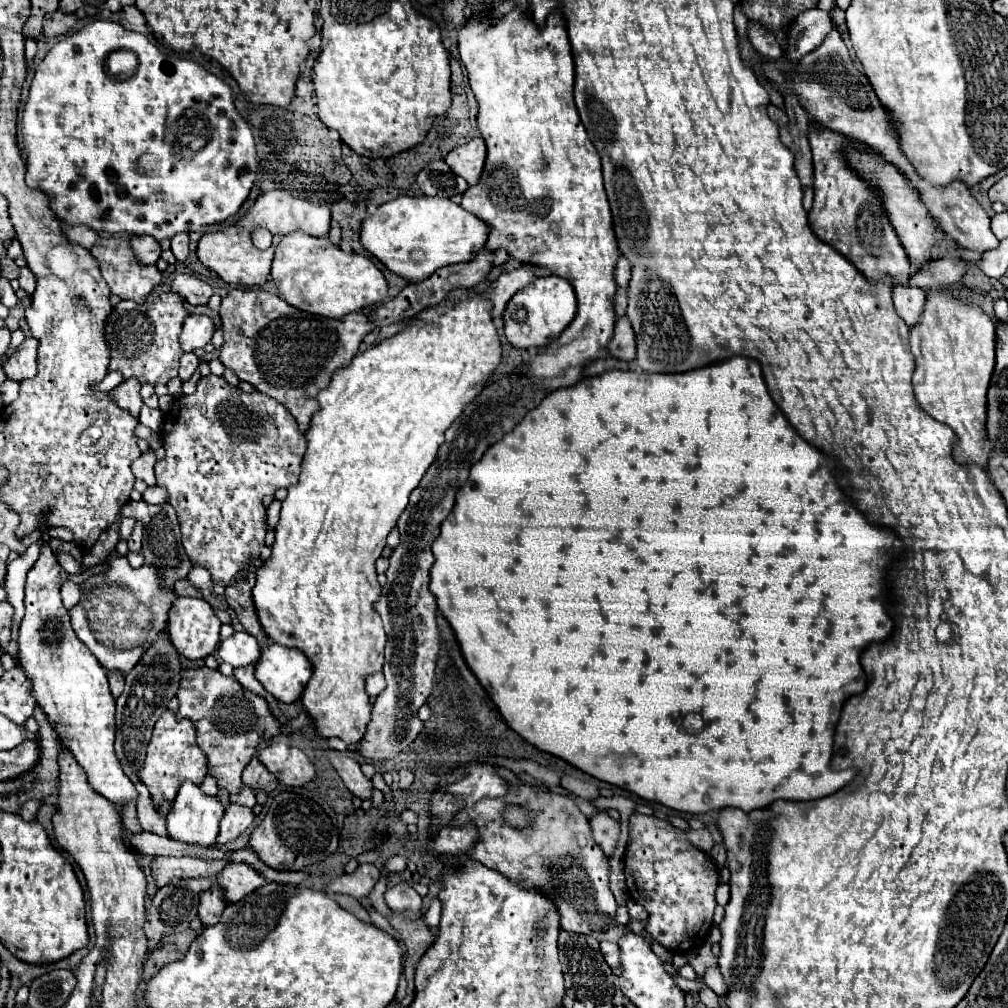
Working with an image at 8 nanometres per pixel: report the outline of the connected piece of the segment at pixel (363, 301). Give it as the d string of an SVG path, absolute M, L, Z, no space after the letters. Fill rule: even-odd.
M289 233L281 239L275 249L271 279L289 305L331 319L381 303L389 289L383 273L369 257L345 253L327 237L309 237L305 233Z

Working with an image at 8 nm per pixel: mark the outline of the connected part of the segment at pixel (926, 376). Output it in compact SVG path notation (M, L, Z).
M931 289L919 323L911 327L909 347L915 357L913 389L917 403L933 419L955 429L957 461L987 467L991 445L985 437L985 411L987 387L995 367L995 321L979 305L955 297L951 289Z

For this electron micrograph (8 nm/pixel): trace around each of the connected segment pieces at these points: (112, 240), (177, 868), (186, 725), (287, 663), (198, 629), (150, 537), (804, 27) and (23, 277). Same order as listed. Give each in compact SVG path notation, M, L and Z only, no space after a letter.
M109 237L109 239L99 239L93 245L93 257L97 259L99 267L101 267L101 275L107 281L111 293L119 295L121 299L131 299L135 303L145 301L145 297L151 293L151 289L155 285L161 283L163 273L155 267L155 265L141 265L133 251L129 249L129 241L121 239L121 237Z
M155 857L151 861L153 877L157 887L165 887L171 877L195 879L211 877L215 879L227 865L227 859L199 859L199 857Z
M165 709L163 715L159 717L159 721L155 723L153 737L147 747L145 765L139 771L139 779L147 785L155 807L163 799L173 801L183 781L193 781L193 783L201 785L203 777L207 775L207 757L205 757L203 749L197 745L195 737L197 737L197 731L193 727L193 721L177 719L177 715L169 709Z
M279 643L263 647L261 661L255 665L255 677L281 703L299 699L311 673L313 665L303 651Z
M177 597L169 609L169 621L167 621L167 631L177 647L177 651L187 657L187 659L205 659L211 655L219 643L219 629L221 621L215 615L215 609L199 597Z
M129 501L129 505L125 505L125 509L121 511L123 517L133 517L137 521L143 523L145 531L143 531L143 557L145 557L145 565L153 565L163 581L163 587L167 591L173 591L175 581L179 579L187 579L193 563L189 561L189 557L185 555L185 549L181 545L181 531L179 531L179 521L177 515L173 511L173 507L169 503L161 503L161 505L149 505L145 501Z
M817 7L803 11L789 29L789 49L787 49L789 63L797 63L801 57L819 47L831 29L833 21L829 11Z
M21 267L21 271L19 271L19 285L21 285L21 289L25 289L29 295L33 293L33 289L35 289L35 277L33 277L33 273L29 271L29 268Z

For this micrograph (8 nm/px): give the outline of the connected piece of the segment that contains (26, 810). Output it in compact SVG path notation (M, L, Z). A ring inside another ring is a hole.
M27 801L23 807L21 807L21 811L19 811L19 815L25 819L25 821L33 821L35 819L35 815L37 815L37 811L39 811L39 801Z

